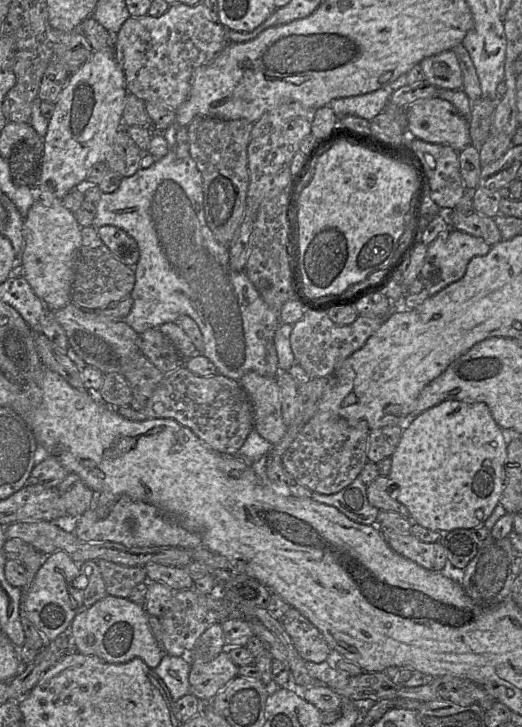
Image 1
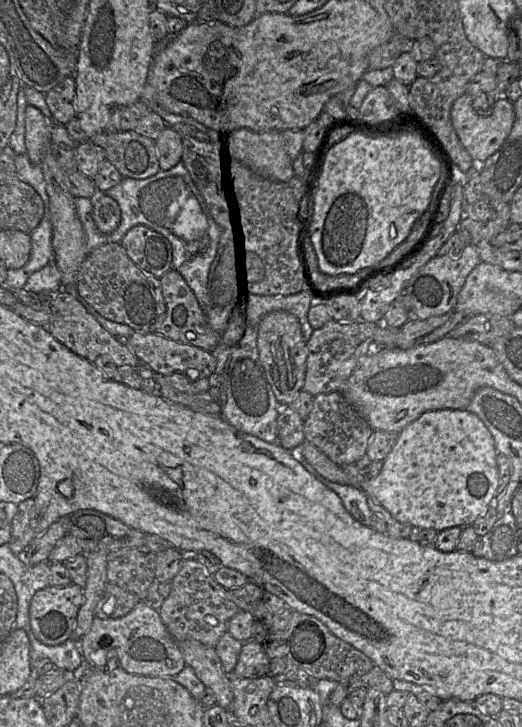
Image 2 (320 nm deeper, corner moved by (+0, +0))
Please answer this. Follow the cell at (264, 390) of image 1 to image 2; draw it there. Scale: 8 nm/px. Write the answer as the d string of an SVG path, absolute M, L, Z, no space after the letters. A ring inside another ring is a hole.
M464 409L429 411L409 424L400 432L396 445L384 460L381 473L375 478L369 477L361 485L352 481L342 467L306 440L298 447L297 456L302 456L324 478L361 489L367 499L370 497L383 506L397 521L440 532L452 527L471 526L494 505L499 486L497 454L494 438L483 421Z

